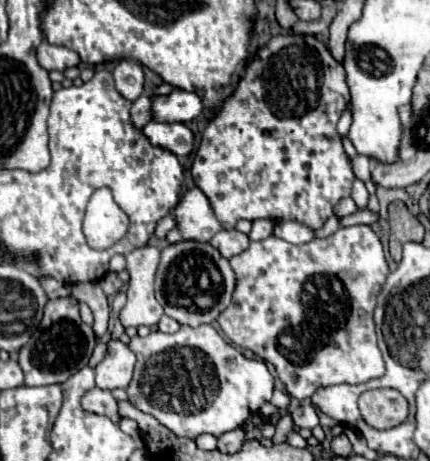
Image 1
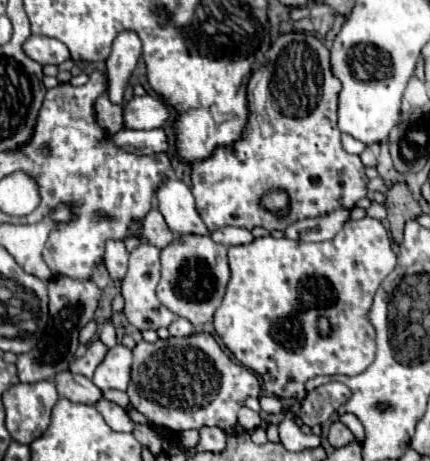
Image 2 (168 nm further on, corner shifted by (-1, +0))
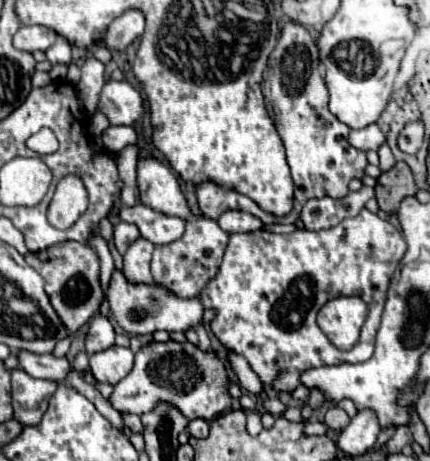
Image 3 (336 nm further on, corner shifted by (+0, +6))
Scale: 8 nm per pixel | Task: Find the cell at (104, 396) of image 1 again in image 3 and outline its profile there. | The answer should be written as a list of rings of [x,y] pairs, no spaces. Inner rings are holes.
[[[26,350],[18,352],[20,358],[20,368],[24,372],[28,372],[32,378],[44,378],[50,382],[64,382],[72,370],[70,360],[64,358],[56,358],[54,354],[32,354]]]

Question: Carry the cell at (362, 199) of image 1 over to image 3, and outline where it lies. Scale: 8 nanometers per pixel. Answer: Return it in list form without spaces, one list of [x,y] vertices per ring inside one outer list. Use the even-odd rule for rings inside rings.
[[[382,144],[380,150],[378,150],[378,154],[380,154],[380,164],[378,164],[380,172],[388,172],[394,166],[394,156],[392,156],[390,148],[386,144]]]

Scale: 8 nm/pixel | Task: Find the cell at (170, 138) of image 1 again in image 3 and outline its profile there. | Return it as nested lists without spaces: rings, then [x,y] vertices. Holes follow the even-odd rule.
[[[108,126],[102,134],[102,142],[112,154],[118,154],[122,148],[136,144],[138,134],[132,126]]]

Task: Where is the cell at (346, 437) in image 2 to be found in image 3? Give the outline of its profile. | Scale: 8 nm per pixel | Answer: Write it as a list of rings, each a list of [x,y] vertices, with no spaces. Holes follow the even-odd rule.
[[[338,406],[330,408],[330,410],[326,412],[326,418],[324,418],[324,424],[326,424],[330,430],[336,430],[336,432],[344,430],[344,428],[348,426],[348,422],[350,422],[348,414],[346,414],[344,410],[340,410]]]

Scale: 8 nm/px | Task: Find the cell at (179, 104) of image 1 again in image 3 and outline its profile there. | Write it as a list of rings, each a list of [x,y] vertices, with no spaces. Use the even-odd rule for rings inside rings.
[[[110,80],[102,88],[98,110],[108,116],[112,126],[130,126],[142,118],[144,98],[132,84]]]

